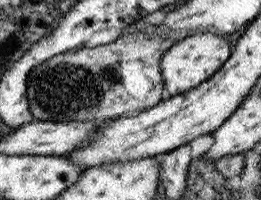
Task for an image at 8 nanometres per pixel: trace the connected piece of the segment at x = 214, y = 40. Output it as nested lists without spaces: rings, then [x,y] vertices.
[[[210,32],[186,35],[178,43],[174,43],[160,59],[164,88],[172,96],[180,95],[198,87],[200,83],[210,79],[232,55],[232,47],[222,35]]]

